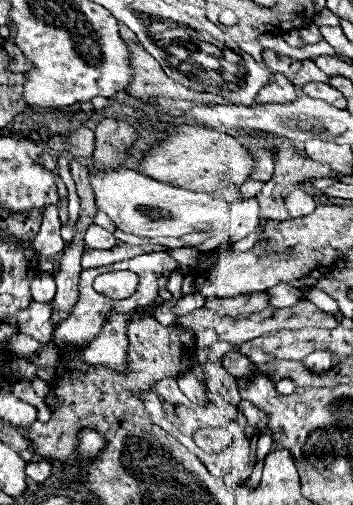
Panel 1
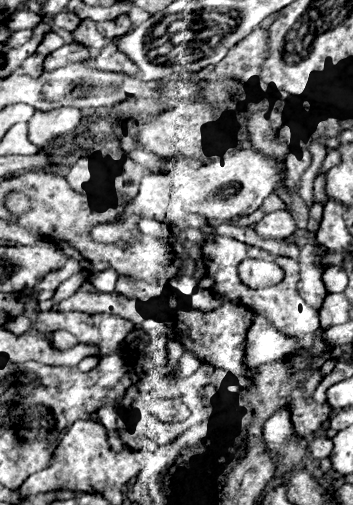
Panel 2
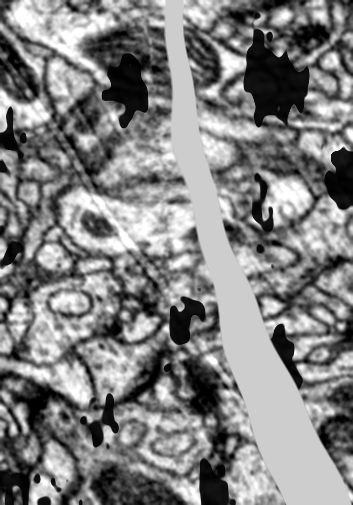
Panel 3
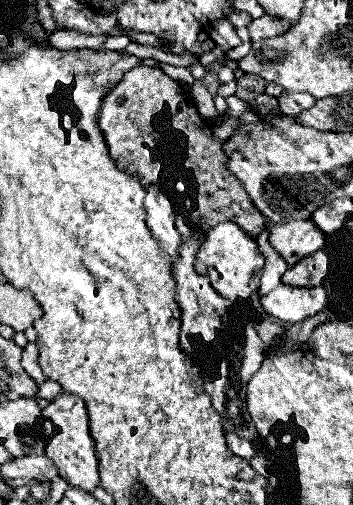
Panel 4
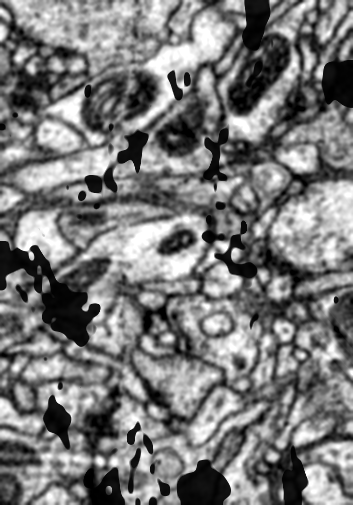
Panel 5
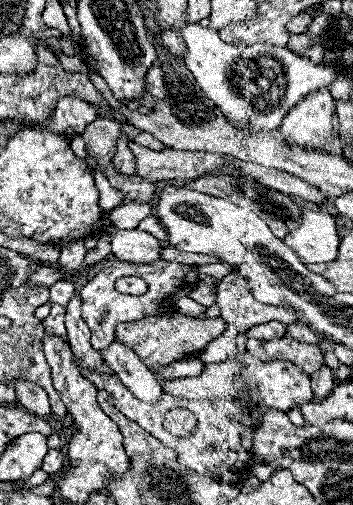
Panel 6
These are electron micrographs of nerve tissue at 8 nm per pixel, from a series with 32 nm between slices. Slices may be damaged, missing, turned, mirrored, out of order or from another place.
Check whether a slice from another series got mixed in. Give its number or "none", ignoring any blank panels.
4

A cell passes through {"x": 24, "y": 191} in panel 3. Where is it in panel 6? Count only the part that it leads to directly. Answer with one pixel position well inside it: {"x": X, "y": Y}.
{"x": 125, "y": 163}

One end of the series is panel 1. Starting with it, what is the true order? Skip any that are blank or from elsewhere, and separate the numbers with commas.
1, 2, 3, 5, 6

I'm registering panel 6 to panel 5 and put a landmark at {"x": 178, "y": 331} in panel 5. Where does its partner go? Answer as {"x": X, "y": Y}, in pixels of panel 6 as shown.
{"x": 178, "y": 294}

